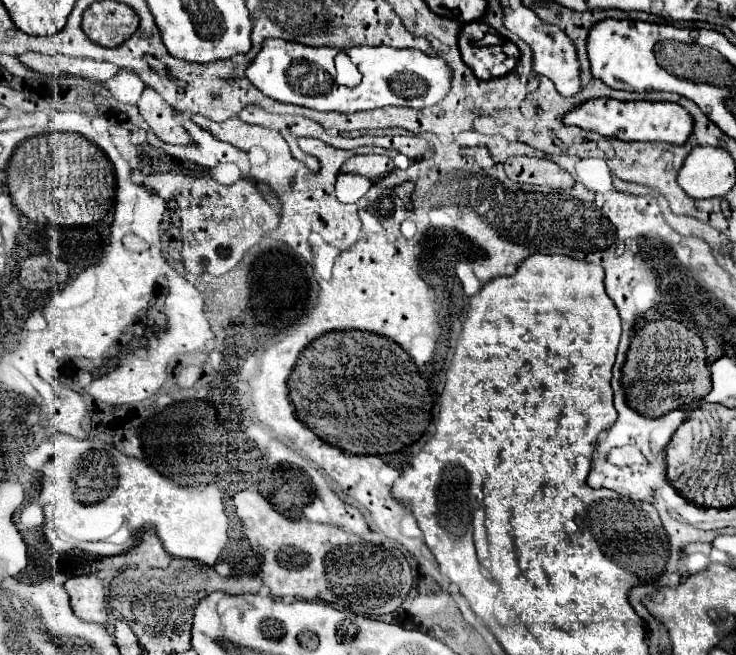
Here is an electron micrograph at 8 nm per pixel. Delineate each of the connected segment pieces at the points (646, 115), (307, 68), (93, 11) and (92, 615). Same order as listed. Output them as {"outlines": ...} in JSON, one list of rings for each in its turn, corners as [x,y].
{"outlines":[[[[590,99],[564,117],[566,125],[576,125],[586,131],[596,131],[604,137],[620,141],[658,141],[682,145],[692,135],[692,115],[678,103],[650,103],[650,101],[616,101],[616,99]]],[[[266,39],[258,57],[246,69],[246,77],[254,87],[258,87],[258,91],[274,101],[340,113],[380,109],[388,105],[426,109],[440,103],[450,93],[454,71],[444,63],[444,59],[430,57],[418,49],[394,47],[354,47],[346,53],[352,55],[354,65],[362,73],[362,83],[354,89],[346,89],[336,83],[336,49],[308,47],[282,39]]],[[[118,1],[92,3],[82,17],[82,31],[90,41],[102,47],[118,47],[138,29],[138,15]]],[[[76,575],[76,577],[70,577],[64,587],[70,595],[70,605],[74,607],[74,615],[78,619],[88,621],[88,623],[106,623],[108,611],[106,611],[106,603],[104,603],[104,587],[102,587],[102,581],[98,577],[94,577],[94,575]]]]}

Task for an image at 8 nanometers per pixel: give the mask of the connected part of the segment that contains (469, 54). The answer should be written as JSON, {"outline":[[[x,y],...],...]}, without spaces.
{"outline":[[[484,21],[466,23],[462,27],[460,41],[458,41],[464,63],[474,71],[474,75],[478,79],[504,77],[516,69],[518,59],[520,59],[518,47],[514,43],[510,43],[508,39],[502,39],[502,35],[500,35],[498,45],[478,45],[478,41],[484,39],[484,35],[488,35],[488,33],[498,35]]]}

